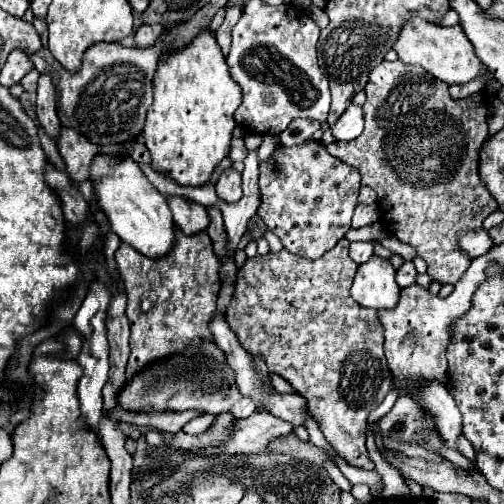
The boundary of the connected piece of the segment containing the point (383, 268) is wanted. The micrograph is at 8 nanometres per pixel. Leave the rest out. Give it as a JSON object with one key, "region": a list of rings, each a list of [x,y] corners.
{"region":[[[372,257],[366,265],[358,267],[350,295],[360,307],[368,309],[394,309],[398,305],[400,287],[394,279],[394,267],[388,259]]]}

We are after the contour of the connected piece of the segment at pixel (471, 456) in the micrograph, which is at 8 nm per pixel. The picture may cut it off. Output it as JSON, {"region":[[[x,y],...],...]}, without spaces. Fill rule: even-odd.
{"region":[[[463,435],[458,437],[457,444],[457,451],[465,456],[471,462],[475,462],[475,451],[472,447],[472,444],[465,438]]]}

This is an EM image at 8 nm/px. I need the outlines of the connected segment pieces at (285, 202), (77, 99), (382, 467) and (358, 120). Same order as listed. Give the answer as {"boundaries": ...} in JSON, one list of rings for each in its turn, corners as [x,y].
{"boundaries":[[[[310,141],[306,145],[278,147],[272,157],[260,165],[262,205],[258,215],[274,231],[282,245],[300,257],[320,259],[350,229],[354,207],[358,205],[360,173],[330,157],[324,145]]],[[[181,22],[164,28],[156,45],[150,49],[130,49],[120,43],[96,43],[90,45],[82,57],[80,71],[66,71],[48,49],[34,53],[32,63],[40,74],[51,73],[58,93],[58,115],[62,127],[72,127],[98,145],[122,143],[134,135],[140,135],[146,123],[146,111],[152,103],[152,79],[158,65],[158,45],[164,35]]],[[[366,431],[366,447],[370,459],[374,461],[375,470],[384,477],[384,491],[382,495],[386,499],[404,499],[410,495],[408,485],[402,481],[402,477],[398,477],[398,473],[394,473],[394,469],[390,469],[390,465],[386,465],[386,459],[382,457],[376,444],[375,438],[371,431]]],[[[350,105],[332,127],[332,133],[334,133],[334,139],[338,141],[352,141],[362,133],[362,129],[364,129],[362,107]]]]}

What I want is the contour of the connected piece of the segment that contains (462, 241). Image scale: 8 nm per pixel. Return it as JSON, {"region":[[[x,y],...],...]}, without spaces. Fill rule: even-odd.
{"region":[[[484,227],[458,233],[458,249],[464,251],[470,259],[488,253],[492,245],[494,243],[490,241],[490,235],[488,235],[488,231]]]}

